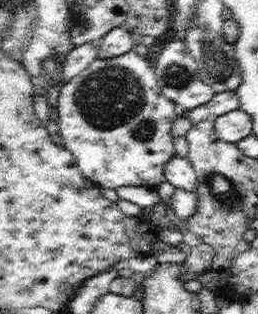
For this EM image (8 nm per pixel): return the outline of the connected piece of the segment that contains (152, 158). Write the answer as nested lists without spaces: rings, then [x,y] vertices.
[[[128,50],[114,58],[96,58],[80,74],[64,82],[56,100],[56,130],[62,138],[62,146],[74,154],[74,160],[84,178],[92,180],[100,190],[116,190],[120,186],[144,186],[156,188],[164,178],[164,166],[174,158],[174,118],[176,106],[160,92],[154,68]]]

